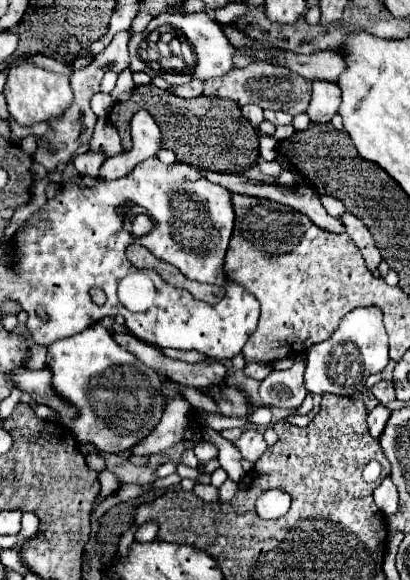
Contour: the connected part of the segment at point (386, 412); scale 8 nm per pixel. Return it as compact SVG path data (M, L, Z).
M376 405L376 407L368 413L368 427L370 427L370 431L376 435L376 439L378 439L378 435L382 433L384 423L386 423L386 419L389 419L390 415L391 411L384 405Z

